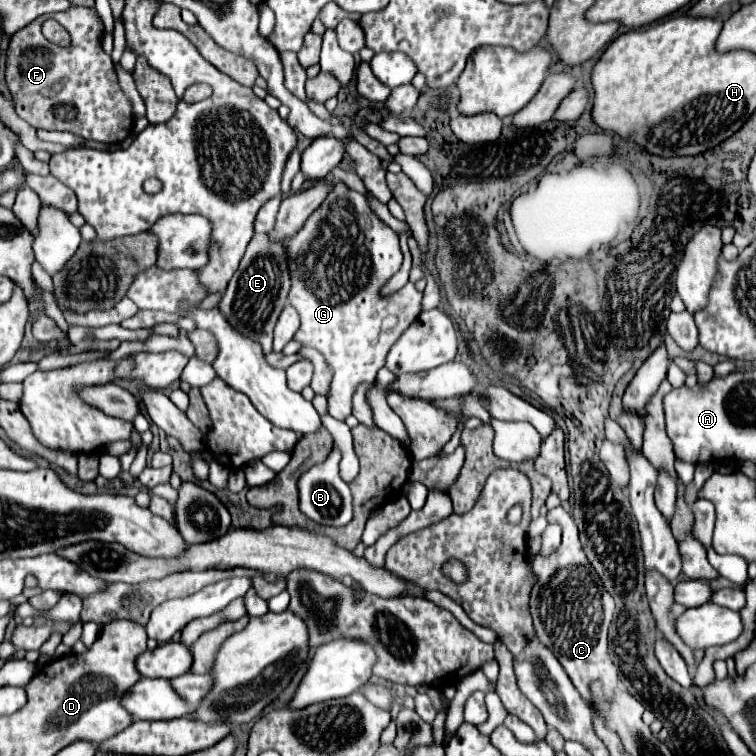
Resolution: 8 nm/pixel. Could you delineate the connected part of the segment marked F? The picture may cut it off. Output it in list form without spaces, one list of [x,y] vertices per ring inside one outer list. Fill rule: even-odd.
[[[68,8],[56,14],[44,14],[24,26],[10,38],[6,82],[16,106],[16,114],[34,128],[72,132],[82,140],[118,144],[134,126],[132,104],[124,96],[114,72],[112,60],[104,54],[100,36],[104,32],[102,20],[96,10]],[[54,18],[62,24],[72,38],[68,48],[50,44],[40,28],[42,22]]]

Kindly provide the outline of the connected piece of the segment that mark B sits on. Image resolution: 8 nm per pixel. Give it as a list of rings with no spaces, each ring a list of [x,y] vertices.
[[[334,448],[328,458],[310,470],[306,470],[298,478],[298,498],[300,498],[300,510],[314,522],[324,524],[324,526],[346,526],[354,512],[352,512],[352,494],[348,484],[340,478],[338,474],[338,462],[342,454],[338,448]]]

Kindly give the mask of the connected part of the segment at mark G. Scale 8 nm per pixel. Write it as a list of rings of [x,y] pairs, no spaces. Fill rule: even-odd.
[[[336,182],[328,192],[328,198],[312,212],[306,224],[288,240],[288,268],[292,274],[292,286],[288,302],[300,314],[300,328],[296,340],[304,346],[320,350],[334,372],[332,390],[328,398],[328,414],[336,420],[344,420],[352,410],[352,394],[360,382],[374,382],[376,372],[384,366],[392,344],[408,330],[408,326],[420,314],[422,294],[414,284],[406,284],[392,296],[380,298],[378,290],[394,276],[402,266],[402,252],[398,234],[384,224],[368,206],[366,196],[348,188],[344,182]]]

